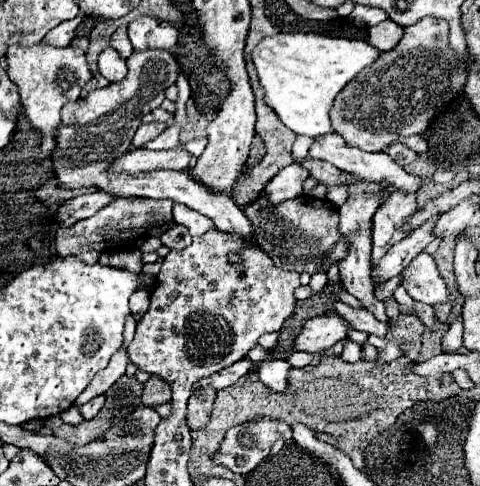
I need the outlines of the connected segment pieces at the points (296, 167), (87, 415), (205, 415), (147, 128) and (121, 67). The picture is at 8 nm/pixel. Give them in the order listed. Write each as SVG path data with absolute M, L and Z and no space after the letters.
M298 162L282 168L266 186L264 194L270 204L280 204L284 200L292 200L302 196L302 184L308 178L308 170Z
M96 396L96 398L92 398L90 402L86 402L86 404L82 404L82 406L78 407L80 413L86 420L91 420L100 412L100 408L102 408L102 404L104 404L104 396Z
M198 388L192 392L188 400L188 426L190 430L200 430L204 424L208 424L212 406L216 400L216 390L214 388Z
M162 122L142 124L142 126L136 130L132 144L134 144L134 146L142 146L142 144L146 144L148 140L154 140L154 138L156 138L158 134L162 134L164 130L166 130L166 124L162 124Z
M110 46L98 56L98 70L102 76L106 76L110 82L118 82L126 76L126 62L118 56L116 50Z

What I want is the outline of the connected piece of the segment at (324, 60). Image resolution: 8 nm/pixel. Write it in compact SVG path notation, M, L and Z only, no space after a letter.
M278 32L260 40L252 52L252 62L264 90L264 102L294 134L316 138L332 132L328 112L336 94L378 54L380 50L364 40L330 38L314 32Z

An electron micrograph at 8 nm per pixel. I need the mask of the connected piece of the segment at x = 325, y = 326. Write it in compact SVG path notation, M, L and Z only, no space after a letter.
M330 312L330 316L316 316L308 320L300 330L300 334L296 336L294 350L308 354L314 354L318 350L328 350L346 336L348 326L350 324L336 312Z

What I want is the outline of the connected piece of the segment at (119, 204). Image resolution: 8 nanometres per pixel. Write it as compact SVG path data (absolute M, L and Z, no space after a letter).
M116 198L112 200L112 204L104 206L100 212L96 212L94 216L86 218L86 220L80 220L76 222L72 228L66 228L66 226L60 226L58 232L56 232L56 252L58 256L76 256L76 258L82 258L84 262L96 262L100 258L100 252L94 252L90 250L90 244L92 242L108 242L112 236L120 234L122 230L132 230L132 228L138 228L140 230L146 230L146 224L148 222L154 222L158 218L162 220L170 220L170 214L172 214L172 206L174 202L172 200L150 200L150 198Z

